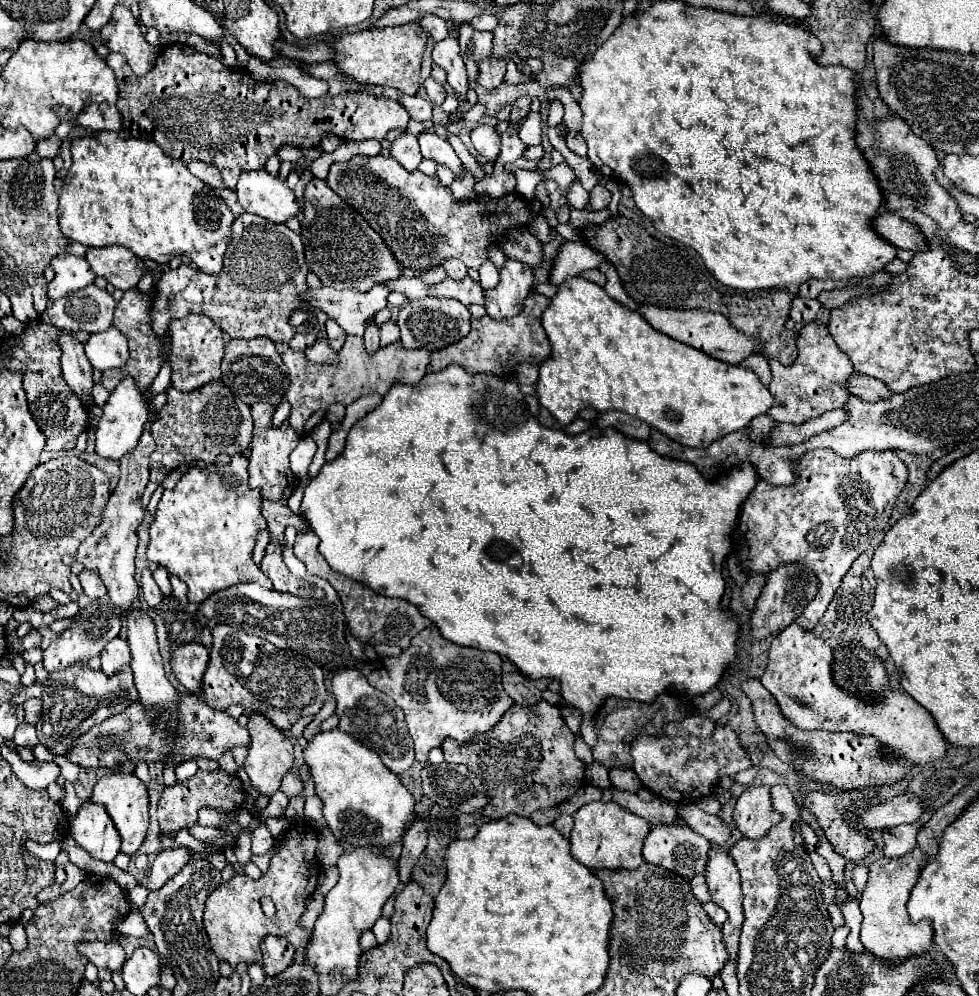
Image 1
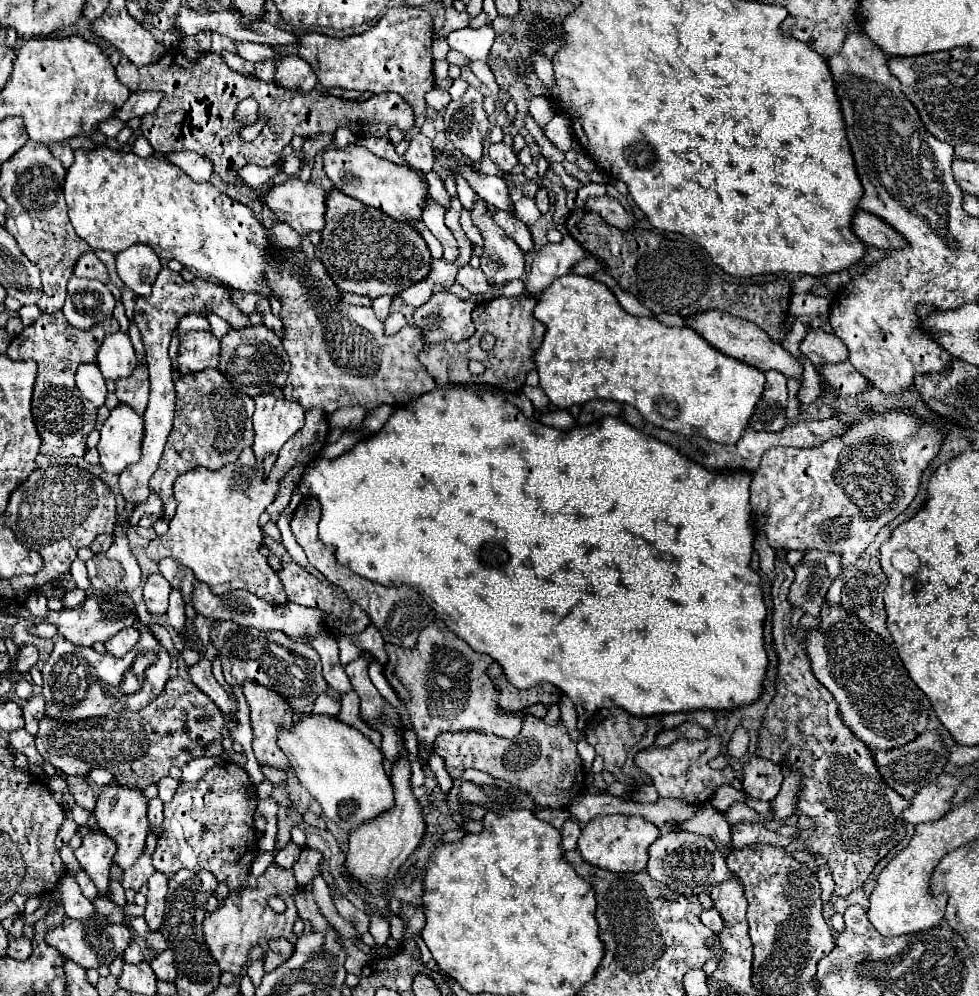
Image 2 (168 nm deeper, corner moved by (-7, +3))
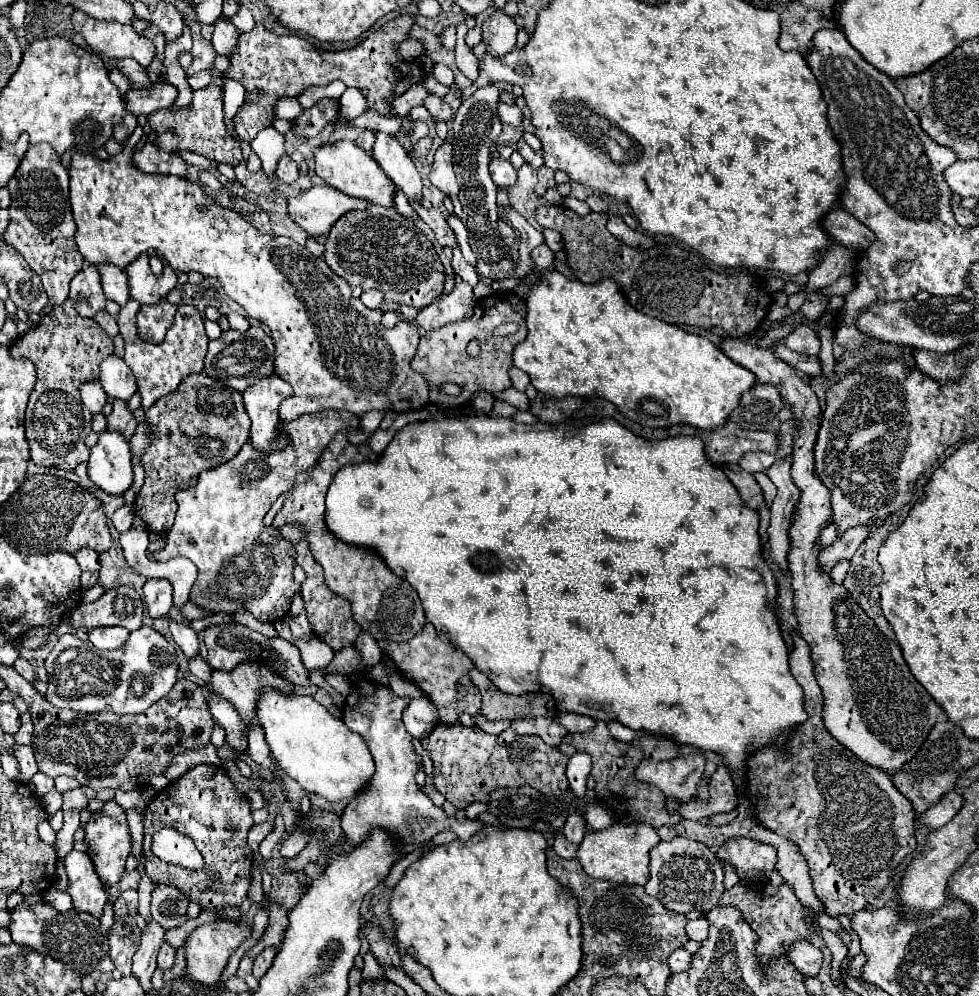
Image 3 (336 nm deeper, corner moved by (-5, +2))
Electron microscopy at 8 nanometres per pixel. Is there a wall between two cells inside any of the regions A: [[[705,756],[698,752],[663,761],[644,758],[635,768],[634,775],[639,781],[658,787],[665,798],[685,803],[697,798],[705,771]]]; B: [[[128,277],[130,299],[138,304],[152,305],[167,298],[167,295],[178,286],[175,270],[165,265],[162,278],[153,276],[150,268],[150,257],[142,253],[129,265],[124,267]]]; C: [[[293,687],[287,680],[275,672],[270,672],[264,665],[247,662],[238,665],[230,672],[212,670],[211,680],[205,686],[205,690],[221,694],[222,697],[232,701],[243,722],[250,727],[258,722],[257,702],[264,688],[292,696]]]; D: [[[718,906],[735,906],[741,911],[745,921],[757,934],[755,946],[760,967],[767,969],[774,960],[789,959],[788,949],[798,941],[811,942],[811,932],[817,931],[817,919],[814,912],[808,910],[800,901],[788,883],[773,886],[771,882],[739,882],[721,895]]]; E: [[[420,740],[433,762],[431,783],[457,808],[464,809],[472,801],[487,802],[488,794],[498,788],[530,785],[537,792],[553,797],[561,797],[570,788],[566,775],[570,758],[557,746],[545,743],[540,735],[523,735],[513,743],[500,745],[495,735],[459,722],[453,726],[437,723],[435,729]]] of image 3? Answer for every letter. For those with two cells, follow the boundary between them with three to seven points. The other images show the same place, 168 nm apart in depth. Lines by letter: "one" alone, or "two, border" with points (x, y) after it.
A: one
B: one
C: one
D: one
E: one

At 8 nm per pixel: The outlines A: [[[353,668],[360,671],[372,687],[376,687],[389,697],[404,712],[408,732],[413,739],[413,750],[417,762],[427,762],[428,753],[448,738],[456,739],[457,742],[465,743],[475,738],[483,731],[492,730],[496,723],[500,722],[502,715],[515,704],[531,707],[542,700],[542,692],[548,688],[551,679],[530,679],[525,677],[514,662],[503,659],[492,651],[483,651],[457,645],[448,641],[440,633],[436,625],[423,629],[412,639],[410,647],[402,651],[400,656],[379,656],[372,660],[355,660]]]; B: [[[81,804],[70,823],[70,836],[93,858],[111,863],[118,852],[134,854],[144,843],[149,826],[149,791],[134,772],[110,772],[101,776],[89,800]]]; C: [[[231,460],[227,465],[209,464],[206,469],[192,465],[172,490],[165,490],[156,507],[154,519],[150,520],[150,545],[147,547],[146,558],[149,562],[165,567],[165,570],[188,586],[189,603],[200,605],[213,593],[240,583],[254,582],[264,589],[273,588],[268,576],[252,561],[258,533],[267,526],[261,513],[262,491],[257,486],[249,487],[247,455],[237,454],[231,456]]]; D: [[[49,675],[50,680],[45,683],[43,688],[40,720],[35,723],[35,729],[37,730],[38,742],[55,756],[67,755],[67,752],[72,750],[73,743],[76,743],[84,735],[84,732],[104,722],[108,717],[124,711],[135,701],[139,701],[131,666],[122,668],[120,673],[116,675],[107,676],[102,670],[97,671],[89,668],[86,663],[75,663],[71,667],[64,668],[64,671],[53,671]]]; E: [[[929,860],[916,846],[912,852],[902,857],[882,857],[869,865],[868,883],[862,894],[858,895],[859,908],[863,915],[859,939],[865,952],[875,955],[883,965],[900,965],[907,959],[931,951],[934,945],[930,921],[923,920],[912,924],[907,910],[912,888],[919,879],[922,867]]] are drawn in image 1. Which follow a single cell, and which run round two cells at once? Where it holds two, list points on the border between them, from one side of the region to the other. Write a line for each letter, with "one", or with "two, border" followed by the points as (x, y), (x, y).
A: two, border (504, 659), (501, 664), (501, 685), (514, 704)
B: two, border (89, 800), (99, 802), (104, 807), (120, 835), (120, 851)
C: one
D: one
E: one

